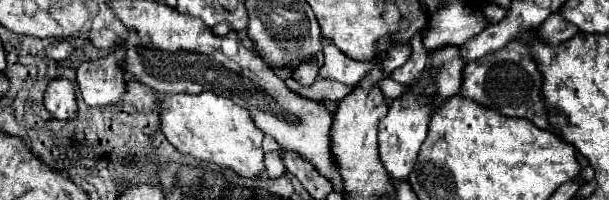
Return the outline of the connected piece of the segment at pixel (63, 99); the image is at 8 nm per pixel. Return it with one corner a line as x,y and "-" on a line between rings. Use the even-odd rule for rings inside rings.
56,77
44,91
44,107
60,121
76,115
74,85
66,77

